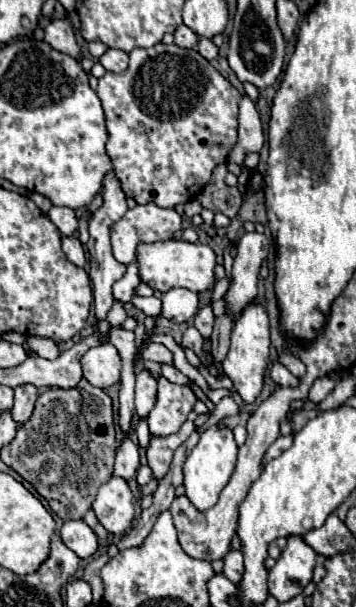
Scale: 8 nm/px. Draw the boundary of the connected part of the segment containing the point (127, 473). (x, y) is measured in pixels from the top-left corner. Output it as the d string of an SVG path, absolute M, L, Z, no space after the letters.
M125 437L117 449L113 475L123 477L125 481L131 481L137 475L137 469L139 469L139 451L133 445L133 441L129 437Z

